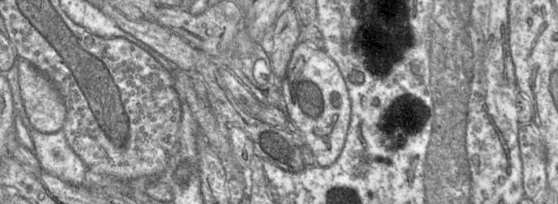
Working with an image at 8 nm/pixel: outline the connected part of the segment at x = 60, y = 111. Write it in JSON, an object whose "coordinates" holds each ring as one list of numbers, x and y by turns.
{"coordinates":[[18,58,17,63,21,96,30,123,41,133,61,130,66,110,55,86,29,61]]}

